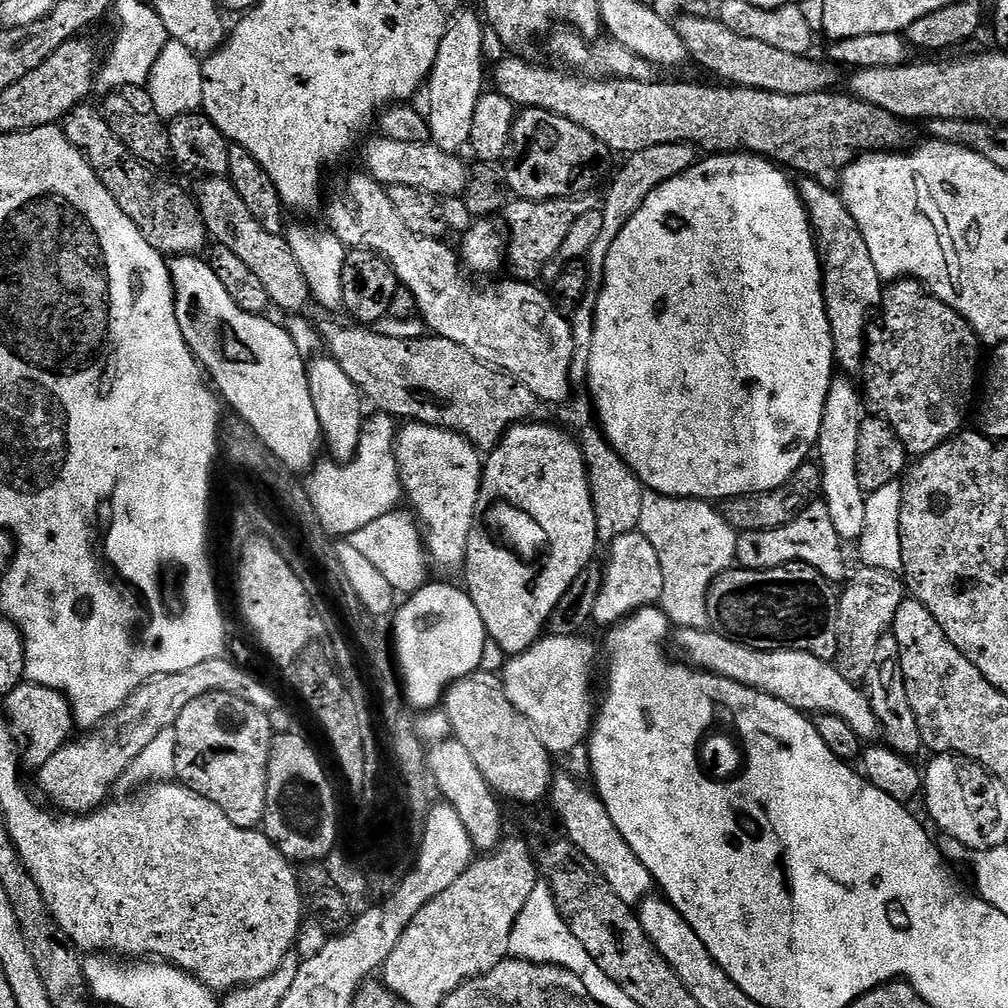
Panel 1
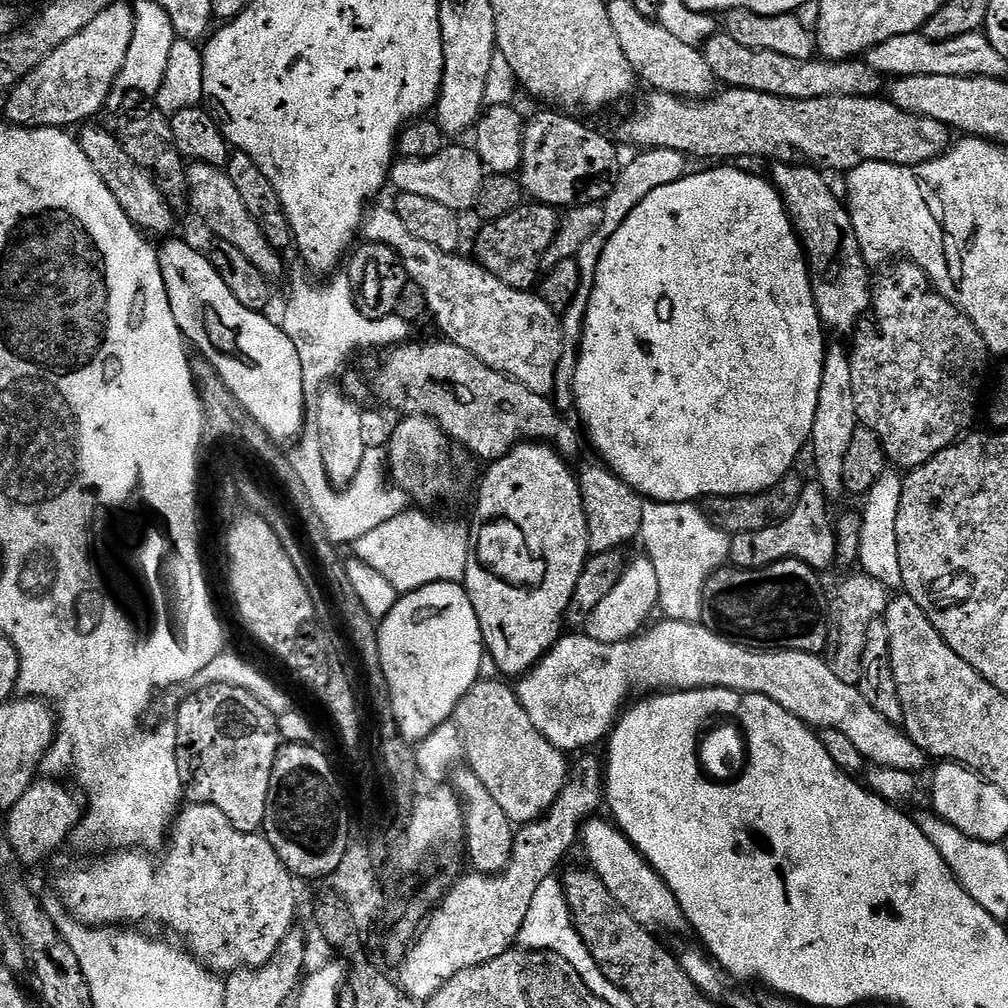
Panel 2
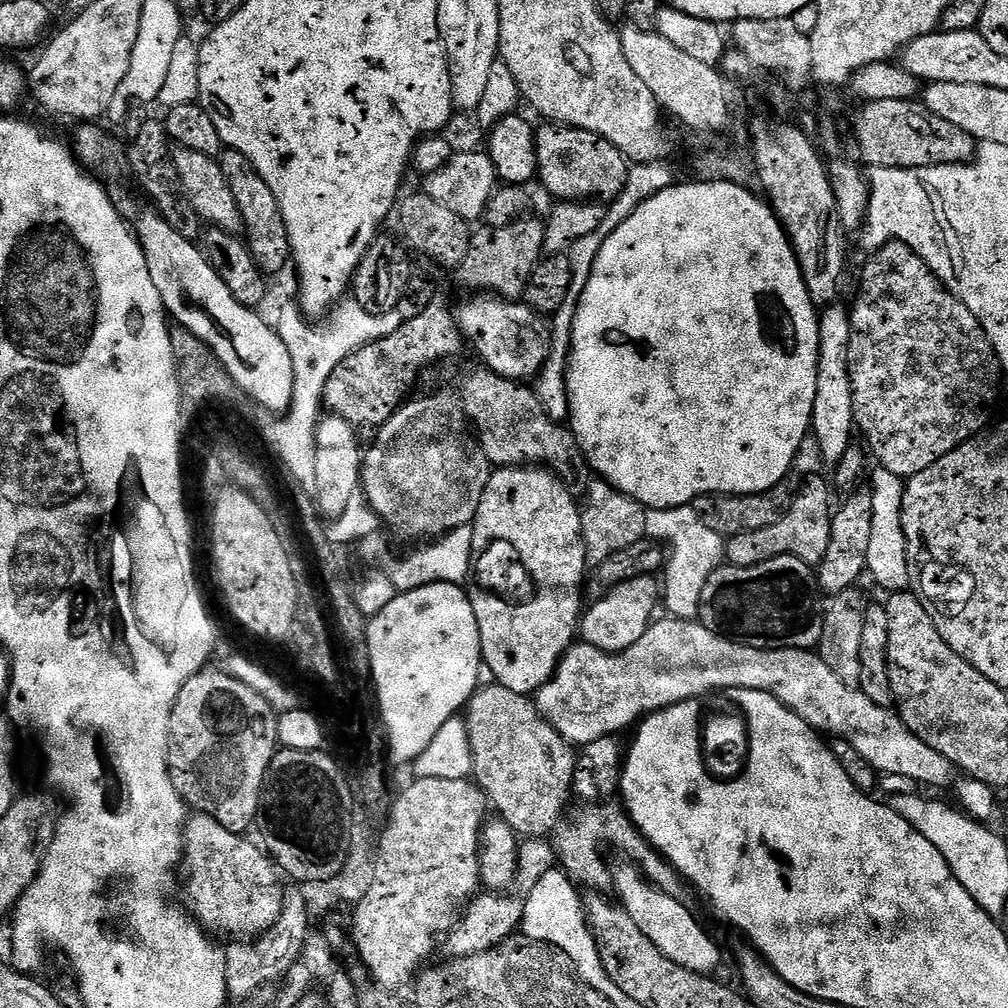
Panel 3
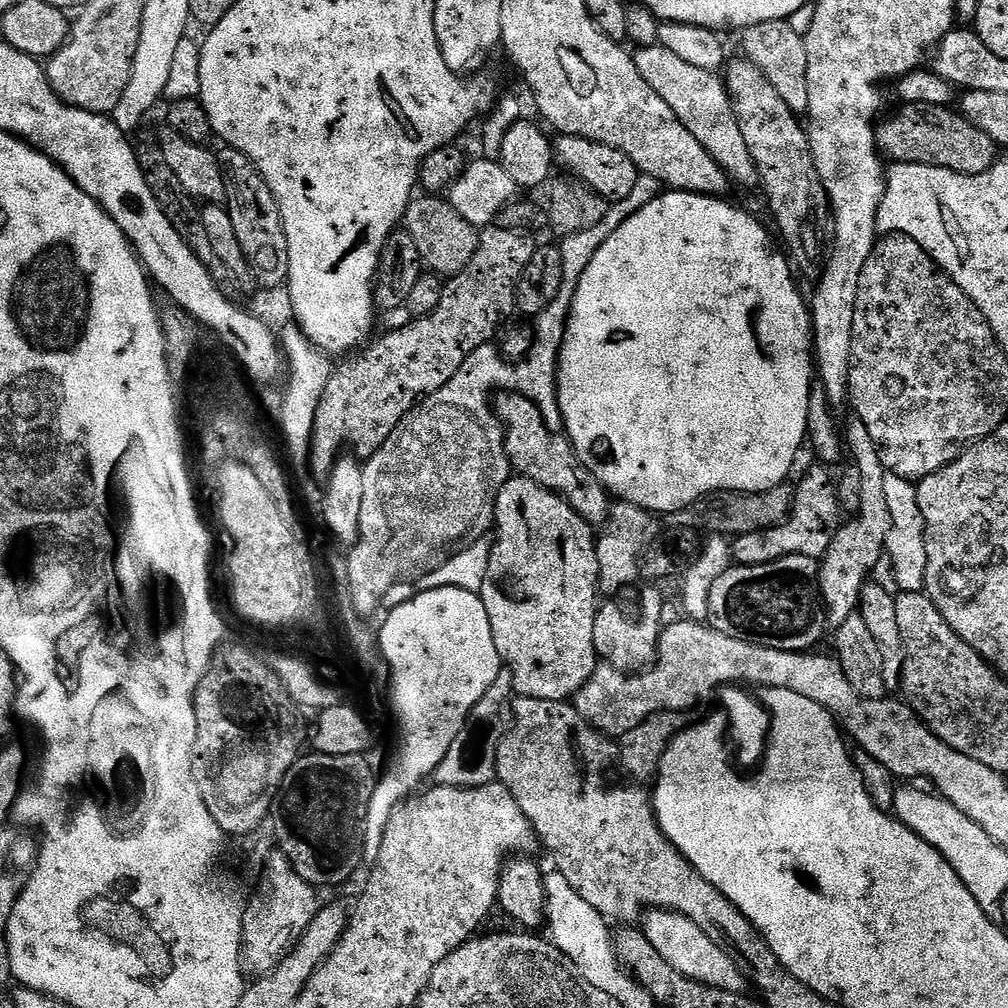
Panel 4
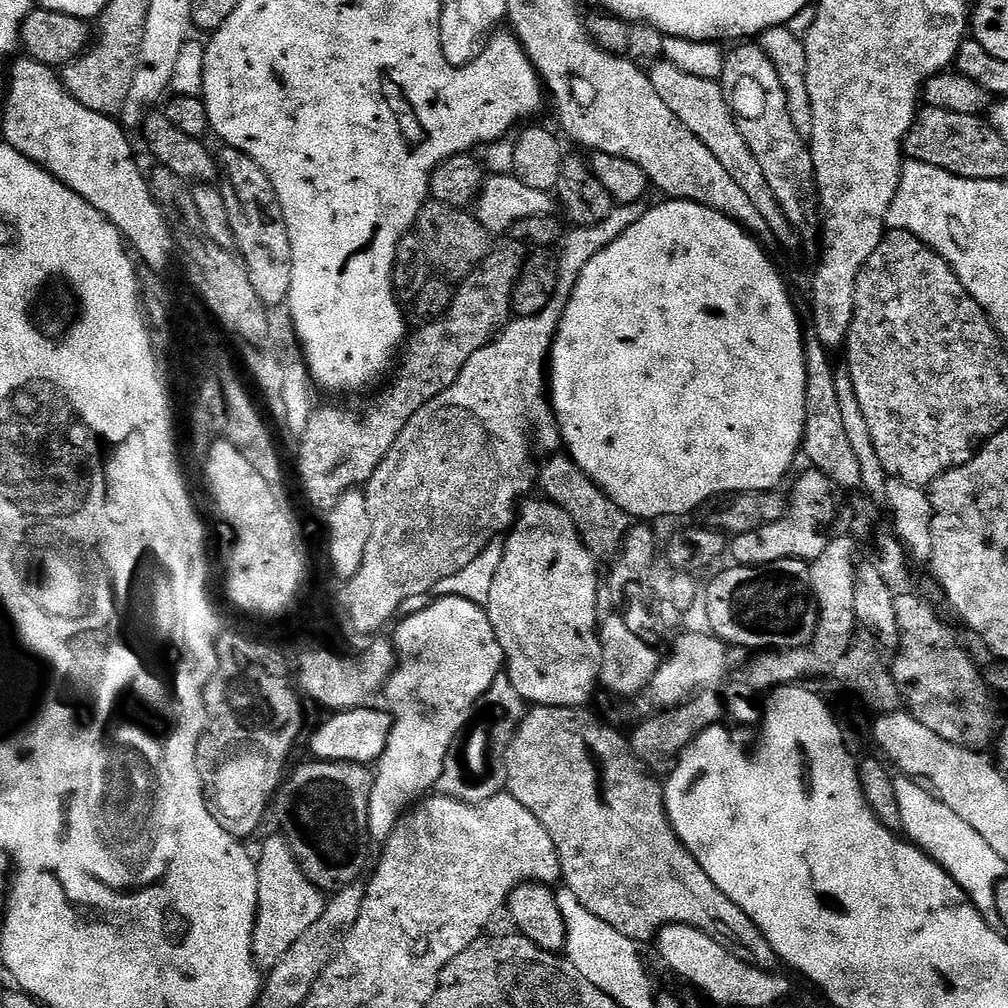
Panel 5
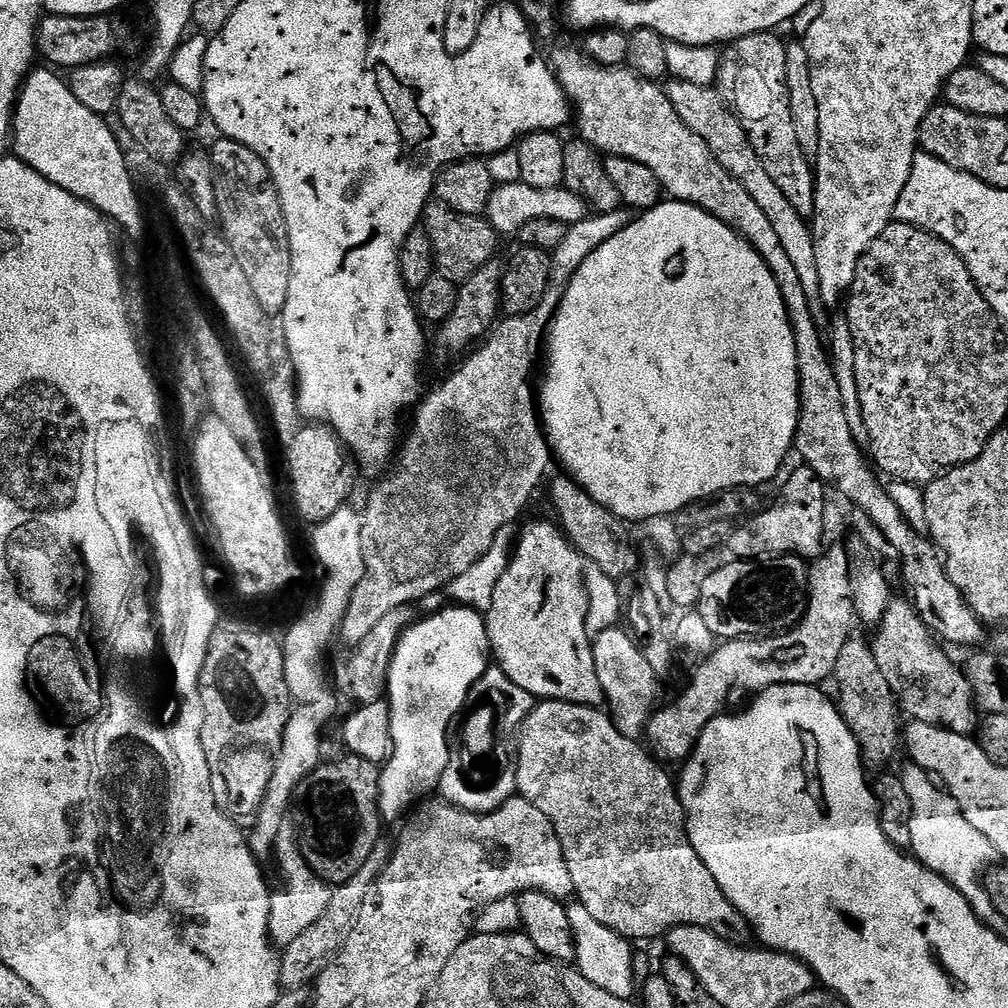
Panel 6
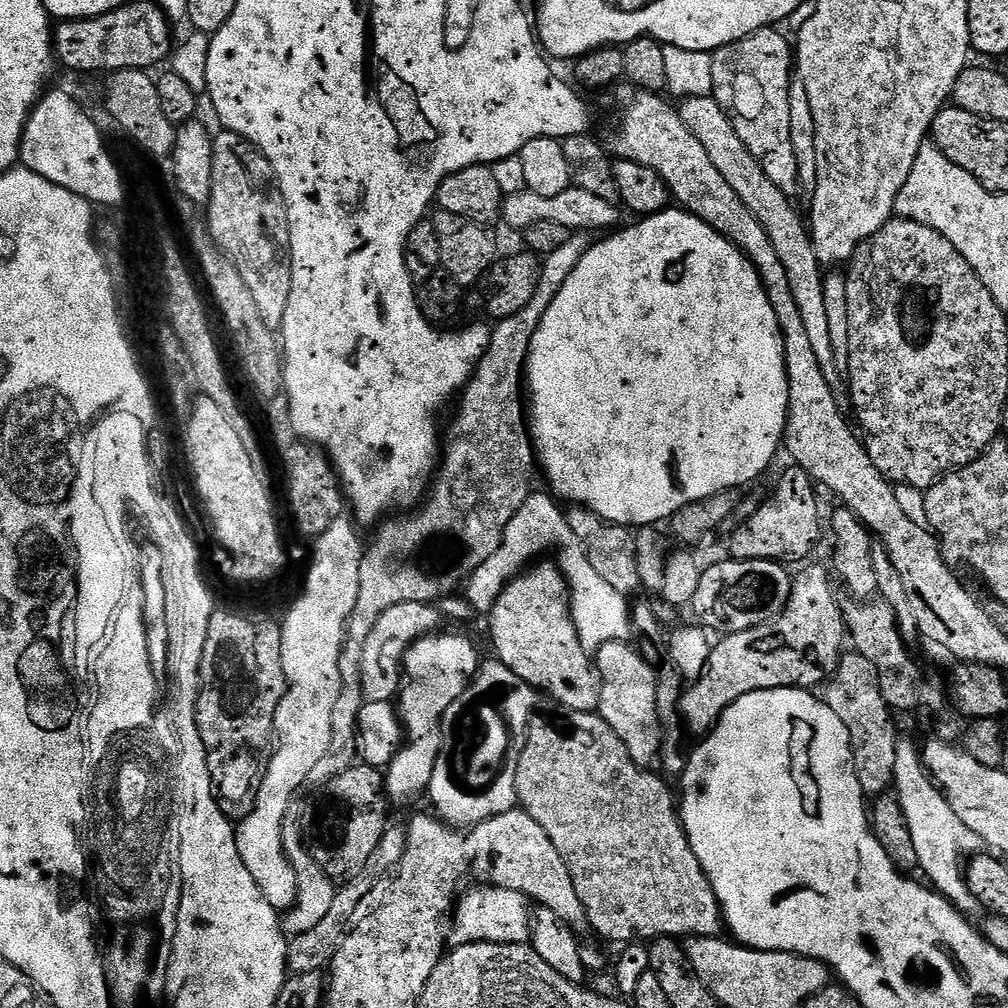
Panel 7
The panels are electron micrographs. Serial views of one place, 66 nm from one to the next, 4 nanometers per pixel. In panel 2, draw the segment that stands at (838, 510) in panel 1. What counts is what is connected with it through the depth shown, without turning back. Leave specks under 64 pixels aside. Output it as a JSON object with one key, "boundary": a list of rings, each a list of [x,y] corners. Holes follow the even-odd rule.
{"boundary":[[[829,343],[824,354],[822,366],[822,390],[818,390],[818,410],[814,414],[810,452],[816,459],[816,476],[824,495],[829,498],[843,497],[843,470],[846,463],[846,449],[854,438],[854,430],[858,426],[856,407],[854,406],[854,374],[852,373],[852,357],[849,349],[840,344]]]}

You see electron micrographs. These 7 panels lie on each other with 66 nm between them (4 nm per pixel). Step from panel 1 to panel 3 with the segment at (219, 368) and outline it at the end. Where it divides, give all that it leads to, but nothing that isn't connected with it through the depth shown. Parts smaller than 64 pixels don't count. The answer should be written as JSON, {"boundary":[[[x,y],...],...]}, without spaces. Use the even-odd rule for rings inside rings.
{"boundary":[[[111,189],[112,203],[115,204],[118,214],[129,225],[134,226],[136,238],[146,254],[146,264],[150,266],[150,278],[154,278],[154,286],[158,286],[158,294],[164,303],[164,311],[179,327],[185,328],[190,334],[201,339],[206,346],[212,348],[212,354],[219,364],[229,372],[241,391],[254,400],[261,409],[269,408],[276,414],[284,414],[291,406],[291,396],[294,394],[294,367],[290,360],[290,353],[286,344],[279,337],[277,329],[261,318],[259,311],[242,306],[230,294],[226,282],[212,268],[207,256],[193,241],[187,240],[170,222],[161,218],[160,213],[151,207],[140,208],[140,204],[128,192],[122,189]]]}

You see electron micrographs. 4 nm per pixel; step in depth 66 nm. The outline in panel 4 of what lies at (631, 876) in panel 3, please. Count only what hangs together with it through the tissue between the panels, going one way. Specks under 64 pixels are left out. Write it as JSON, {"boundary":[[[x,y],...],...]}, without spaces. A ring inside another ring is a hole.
{"boundary":[[[653,908],[643,913],[642,931],[650,946],[654,946],[656,953],[666,958],[666,962],[670,962],[678,974],[686,974],[686,978],[714,986],[718,990],[745,991],[746,981],[741,965],[728,956],[722,946],[706,938],[706,934],[702,934],[702,929],[694,926],[690,918],[677,912],[668,912],[665,908]]]}

